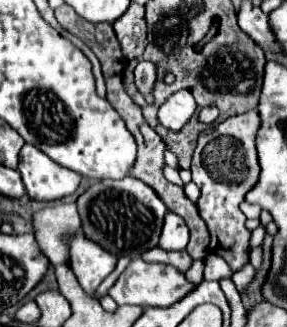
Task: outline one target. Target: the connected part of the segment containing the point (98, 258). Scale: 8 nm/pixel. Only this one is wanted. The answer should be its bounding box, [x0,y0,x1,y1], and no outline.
[69,232,117,296]

